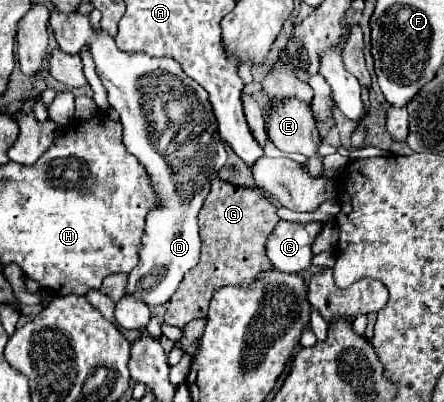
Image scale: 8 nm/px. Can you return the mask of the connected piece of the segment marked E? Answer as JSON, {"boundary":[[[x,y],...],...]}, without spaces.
{"boundary":[[[284,99],[266,107],[268,139],[284,153],[314,155],[320,143],[316,121],[308,103],[300,99]]]}

